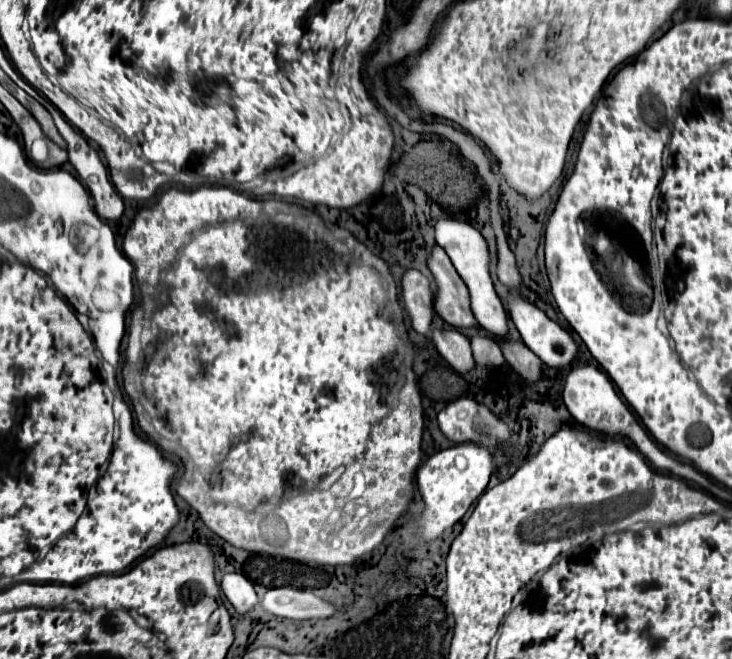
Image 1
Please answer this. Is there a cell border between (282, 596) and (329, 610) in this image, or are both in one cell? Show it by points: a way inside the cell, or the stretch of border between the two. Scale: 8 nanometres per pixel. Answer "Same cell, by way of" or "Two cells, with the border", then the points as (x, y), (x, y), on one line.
Same cell, by way of (318, 604)

